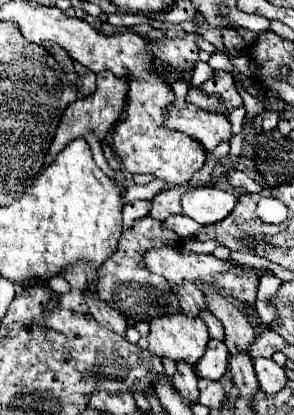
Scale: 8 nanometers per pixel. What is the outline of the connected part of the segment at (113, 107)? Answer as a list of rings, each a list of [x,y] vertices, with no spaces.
[[[112,71],[98,73],[98,87],[96,87],[96,91],[92,95],[76,99],[72,105],[66,107],[66,111],[64,111],[60,123],[58,123],[56,137],[54,137],[54,141],[50,145],[50,151],[46,155],[46,163],[54,161],[54,157],[66,147],[66,143],[70,143],[76,137],[84,137],[86,131],[94,131],[98,137],[104,137],[110,131],[110,127],[118,121],[120,111],[122,111],[124,101],[126,101],[126,93],[128,93],[126,77],[118,77]]]

